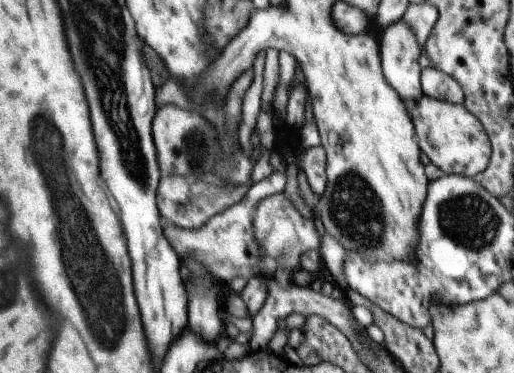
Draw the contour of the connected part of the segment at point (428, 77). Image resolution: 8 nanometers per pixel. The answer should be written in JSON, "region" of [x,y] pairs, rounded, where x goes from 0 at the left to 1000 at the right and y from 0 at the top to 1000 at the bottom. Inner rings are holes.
{"region":[[[846,177],[821,182],[817,225],[821,249],[837,263],[866,268],[883,279],[903,276],[903,244],[893,223]]]}

